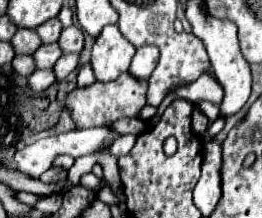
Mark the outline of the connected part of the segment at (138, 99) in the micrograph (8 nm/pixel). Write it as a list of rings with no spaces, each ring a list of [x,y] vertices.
[[[121,74],[113,82],[95,82],[87,88],[75,88],[67,94],[65,106],[77,124],[77,128],[91,128],[91,126],[109,126],[119,118],[137,118],[139,110],[145,106],[145,94],[147,94],[147,82],[135,80],[131,74]]]

